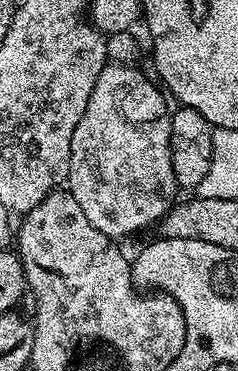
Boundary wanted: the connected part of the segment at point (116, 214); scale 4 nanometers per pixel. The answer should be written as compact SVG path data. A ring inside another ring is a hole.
M105 62L70 141L67 190L82 205L90 225L113 237L159 224L178 193L171 165L169 100L138 68L130 63Z

